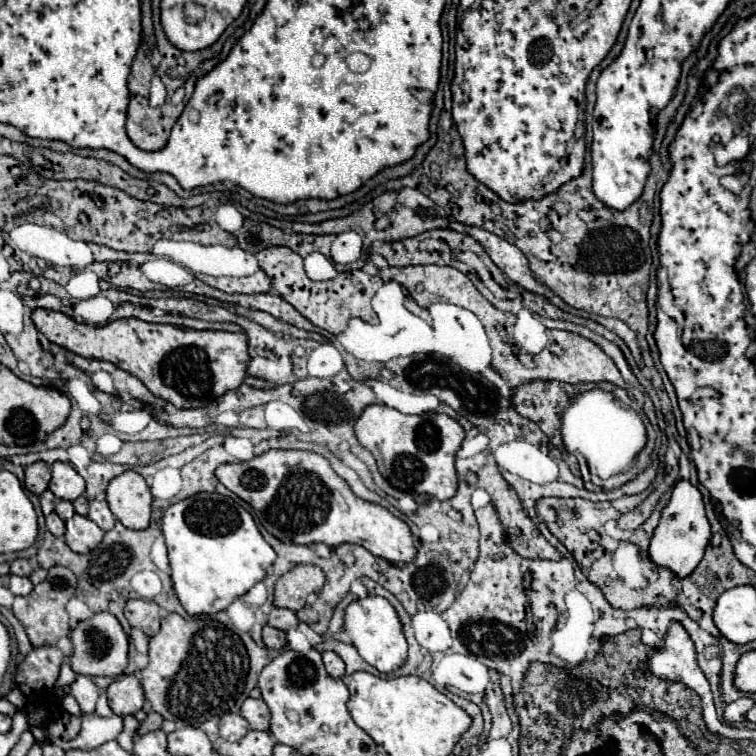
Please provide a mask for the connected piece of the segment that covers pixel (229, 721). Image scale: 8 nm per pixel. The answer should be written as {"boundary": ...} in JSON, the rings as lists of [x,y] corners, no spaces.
{"boundary":[[[223,714],[219,720],[219,736],[227,742],[237,742],[249,732],[249,724],[239,714]]]}

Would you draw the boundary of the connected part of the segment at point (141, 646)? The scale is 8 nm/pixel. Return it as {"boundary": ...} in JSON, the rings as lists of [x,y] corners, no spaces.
{"boundary":[[[133,628],[131,632],[131,638],[133,638],[133,644],[137,648],[137,652],[141,654],[147,654],[147,644],[149,644],[149,638],[139,630],[139,628]]]}

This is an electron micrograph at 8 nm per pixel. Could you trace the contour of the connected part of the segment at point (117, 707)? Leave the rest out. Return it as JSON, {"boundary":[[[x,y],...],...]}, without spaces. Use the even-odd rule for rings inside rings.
{"boundary":[[[123,674],[117,680],[113,680],[107,688],[109,706],[117,716],[129,716],[143,708],[145,696],[141,682],[135,674]]]}

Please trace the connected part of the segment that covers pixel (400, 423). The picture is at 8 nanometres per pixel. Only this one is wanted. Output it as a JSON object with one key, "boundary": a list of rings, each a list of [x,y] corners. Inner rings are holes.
{"boundary":[[[385,404],[367,406],[355,424],[355,436],[373,456],[377,456],[379,472],[391,486],[409,494],[431,494],[439,500],[449,500],[457,492],[455,454],[461,448],[465,430],[447,414],[407,416]]]}

